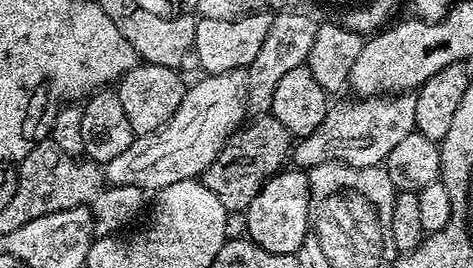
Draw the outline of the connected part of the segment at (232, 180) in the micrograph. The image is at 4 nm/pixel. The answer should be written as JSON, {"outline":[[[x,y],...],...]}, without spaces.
{"outline":[[[256,116],[251,121],[229,138],[222,152],[218,152],[212,169],[206,174],[210,192],[214,192],[218,200],[222,200],[229,212],[247,211],[256,191],[264,187],[275,174],[285,169],[294,146],[293,134],[282,124],[278,124],[275,116]]]}

